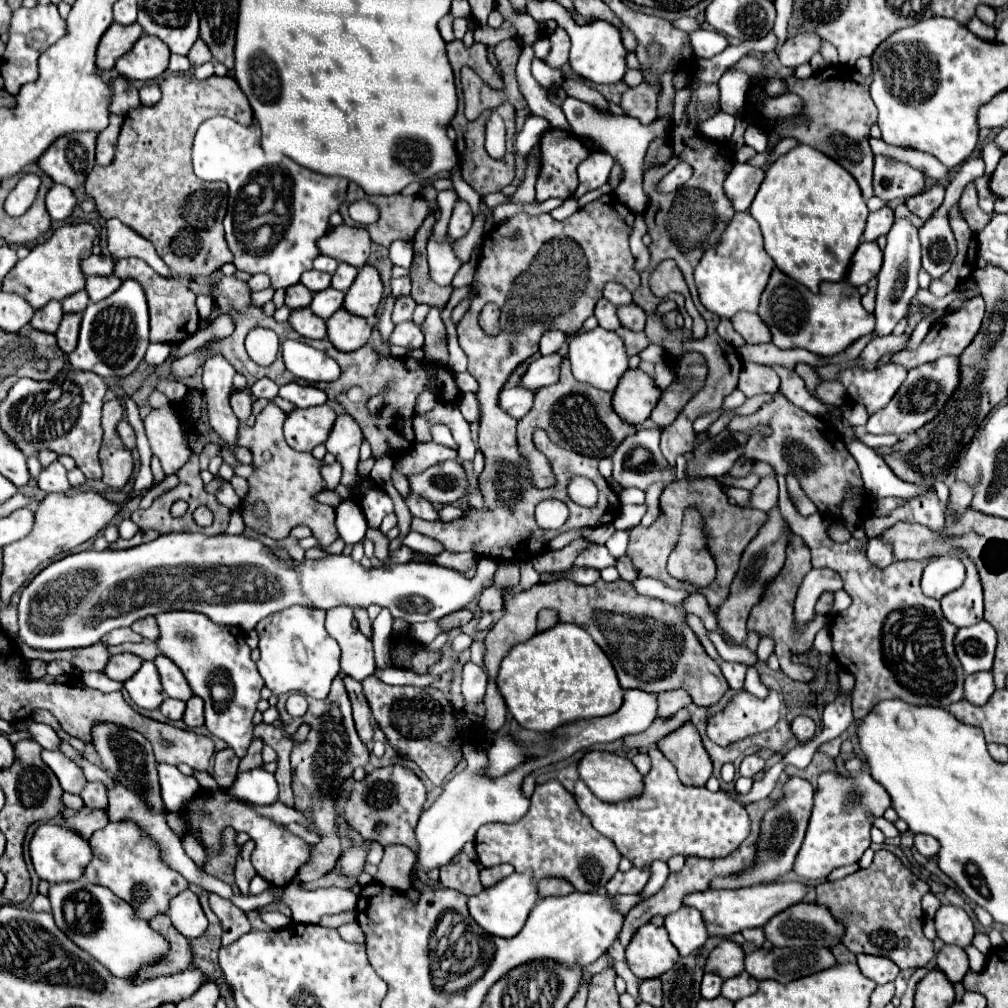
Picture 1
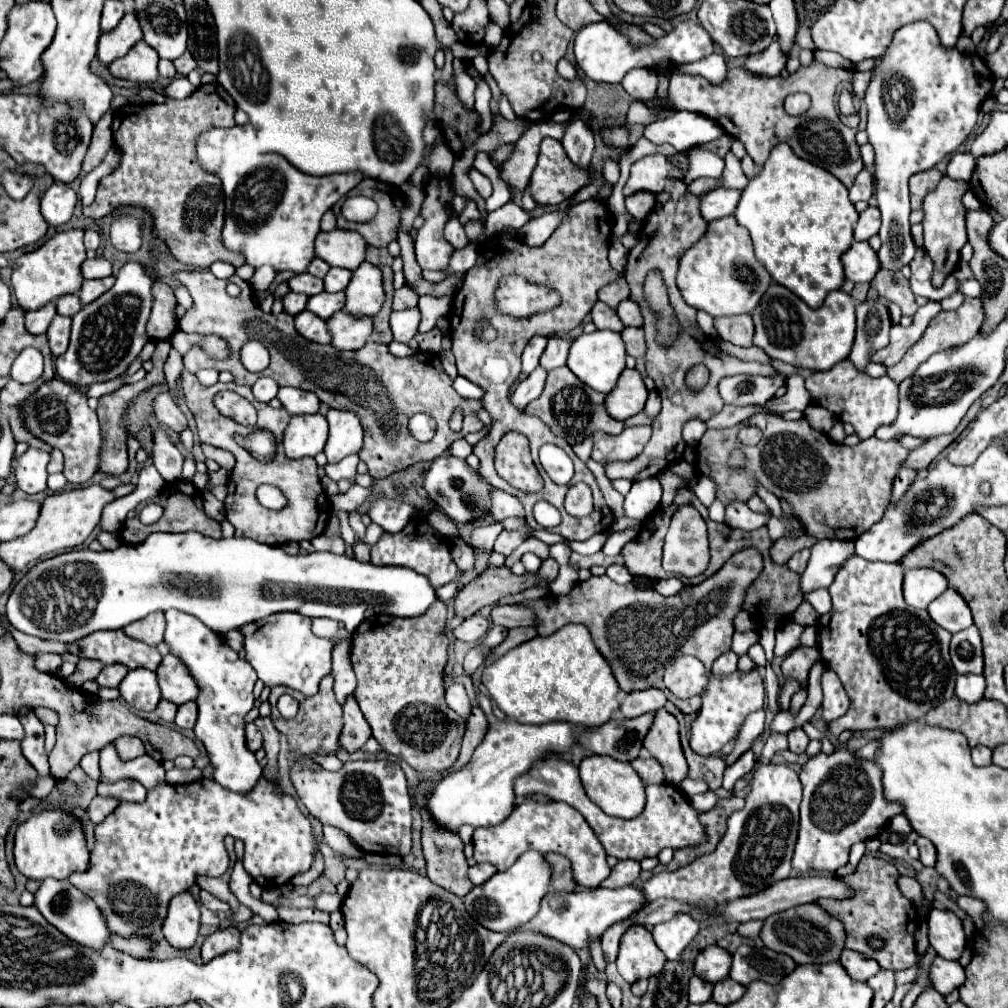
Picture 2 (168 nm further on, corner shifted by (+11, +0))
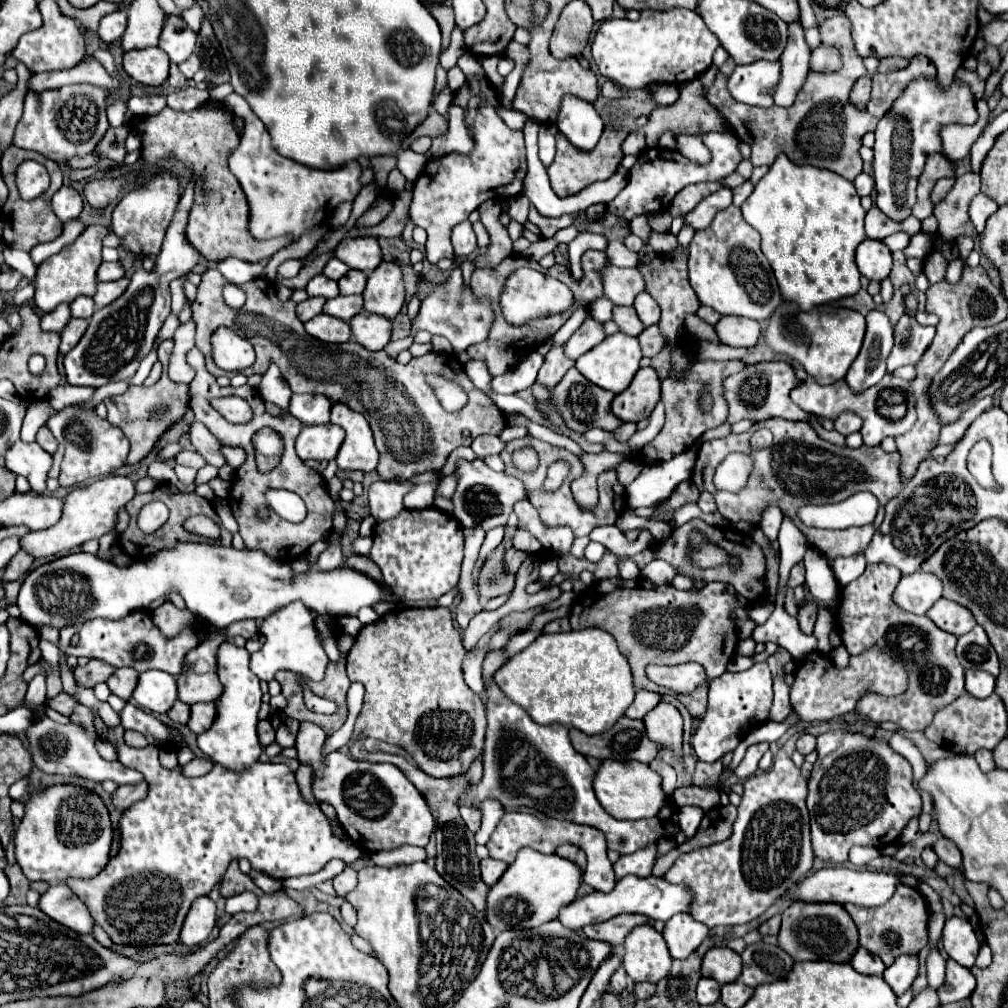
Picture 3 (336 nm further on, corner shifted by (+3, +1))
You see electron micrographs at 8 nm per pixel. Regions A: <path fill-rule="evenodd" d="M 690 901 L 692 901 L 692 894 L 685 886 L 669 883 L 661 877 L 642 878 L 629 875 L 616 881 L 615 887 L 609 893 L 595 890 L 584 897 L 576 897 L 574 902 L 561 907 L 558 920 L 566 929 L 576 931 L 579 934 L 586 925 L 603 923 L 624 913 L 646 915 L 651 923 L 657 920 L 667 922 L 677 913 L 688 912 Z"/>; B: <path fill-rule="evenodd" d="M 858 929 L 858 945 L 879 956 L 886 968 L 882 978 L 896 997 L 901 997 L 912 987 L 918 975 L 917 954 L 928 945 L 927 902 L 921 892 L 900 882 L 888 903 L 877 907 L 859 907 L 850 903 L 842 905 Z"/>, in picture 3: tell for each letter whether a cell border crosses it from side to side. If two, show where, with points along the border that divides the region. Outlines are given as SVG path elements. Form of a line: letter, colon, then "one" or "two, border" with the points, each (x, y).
A: one
B: two, border (916, 956), (914, 954), (901, 954), (886, 966)

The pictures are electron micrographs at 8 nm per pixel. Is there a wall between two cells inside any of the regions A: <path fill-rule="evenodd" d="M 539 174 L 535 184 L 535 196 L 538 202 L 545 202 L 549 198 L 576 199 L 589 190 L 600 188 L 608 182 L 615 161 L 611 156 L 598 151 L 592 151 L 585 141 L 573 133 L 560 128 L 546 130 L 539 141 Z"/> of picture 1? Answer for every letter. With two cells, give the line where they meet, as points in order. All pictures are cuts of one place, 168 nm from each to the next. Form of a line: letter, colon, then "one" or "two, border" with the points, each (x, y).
A: two, border (591, 150), (576, 167), (578, 182), (573, 196)

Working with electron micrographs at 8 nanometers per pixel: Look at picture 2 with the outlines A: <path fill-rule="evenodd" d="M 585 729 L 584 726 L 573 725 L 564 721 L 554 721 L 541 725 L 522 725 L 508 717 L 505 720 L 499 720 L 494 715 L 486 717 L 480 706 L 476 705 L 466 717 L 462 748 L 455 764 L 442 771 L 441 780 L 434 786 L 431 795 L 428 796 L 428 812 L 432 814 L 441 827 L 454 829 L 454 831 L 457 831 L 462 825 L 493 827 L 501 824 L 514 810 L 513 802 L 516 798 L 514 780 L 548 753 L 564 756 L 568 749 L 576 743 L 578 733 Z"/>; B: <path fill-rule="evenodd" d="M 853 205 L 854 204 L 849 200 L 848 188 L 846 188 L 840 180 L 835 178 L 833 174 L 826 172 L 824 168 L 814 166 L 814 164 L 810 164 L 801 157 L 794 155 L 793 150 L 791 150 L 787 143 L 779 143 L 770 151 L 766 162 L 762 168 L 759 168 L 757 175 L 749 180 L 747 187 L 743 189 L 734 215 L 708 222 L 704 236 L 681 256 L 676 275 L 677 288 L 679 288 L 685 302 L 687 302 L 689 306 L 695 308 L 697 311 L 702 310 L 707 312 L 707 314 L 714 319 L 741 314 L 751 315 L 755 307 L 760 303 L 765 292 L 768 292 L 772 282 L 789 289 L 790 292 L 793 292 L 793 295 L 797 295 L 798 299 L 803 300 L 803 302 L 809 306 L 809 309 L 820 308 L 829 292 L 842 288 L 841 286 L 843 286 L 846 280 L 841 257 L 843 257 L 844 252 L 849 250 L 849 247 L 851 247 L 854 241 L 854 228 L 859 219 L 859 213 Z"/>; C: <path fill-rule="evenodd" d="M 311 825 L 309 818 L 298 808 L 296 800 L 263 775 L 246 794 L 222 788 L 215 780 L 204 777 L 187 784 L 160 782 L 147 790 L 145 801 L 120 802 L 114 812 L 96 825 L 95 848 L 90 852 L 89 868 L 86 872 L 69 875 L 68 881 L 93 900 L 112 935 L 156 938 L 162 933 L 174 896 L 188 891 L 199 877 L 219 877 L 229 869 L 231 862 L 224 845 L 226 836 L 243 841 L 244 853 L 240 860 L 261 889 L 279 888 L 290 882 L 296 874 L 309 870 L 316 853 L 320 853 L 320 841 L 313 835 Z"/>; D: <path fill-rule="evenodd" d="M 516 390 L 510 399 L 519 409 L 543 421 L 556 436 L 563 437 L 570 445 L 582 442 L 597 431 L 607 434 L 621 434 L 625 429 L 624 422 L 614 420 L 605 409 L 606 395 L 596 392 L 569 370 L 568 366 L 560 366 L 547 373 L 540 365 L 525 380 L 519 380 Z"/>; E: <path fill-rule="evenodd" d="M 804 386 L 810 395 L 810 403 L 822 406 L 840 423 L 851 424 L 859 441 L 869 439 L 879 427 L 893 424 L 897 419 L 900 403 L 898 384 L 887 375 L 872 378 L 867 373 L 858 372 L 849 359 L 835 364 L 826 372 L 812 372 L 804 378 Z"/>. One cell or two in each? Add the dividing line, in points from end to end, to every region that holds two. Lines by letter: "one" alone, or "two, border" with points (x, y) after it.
A: two, border (488, 717), (486, 734), (468, 761), (460, 769), (441, 779)
B: two, border (734, 215), (736, 221), (748, 231), (754, 255), (773, 281)
C: one
D: two, border (548, 373), (541, 392), (523, 408)
E: one

